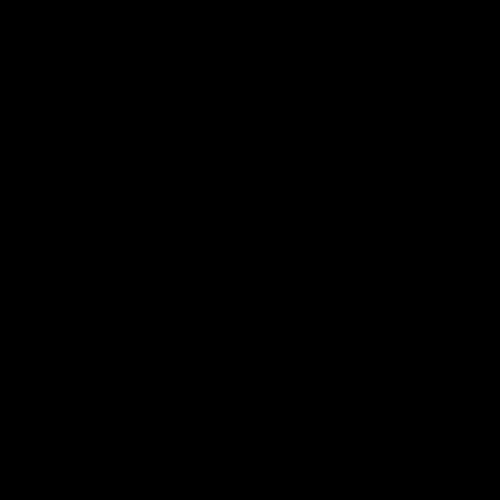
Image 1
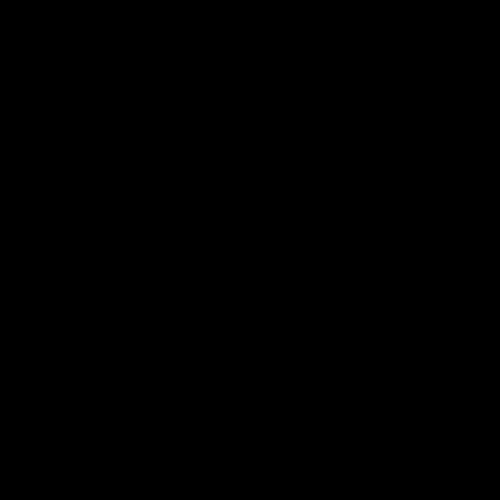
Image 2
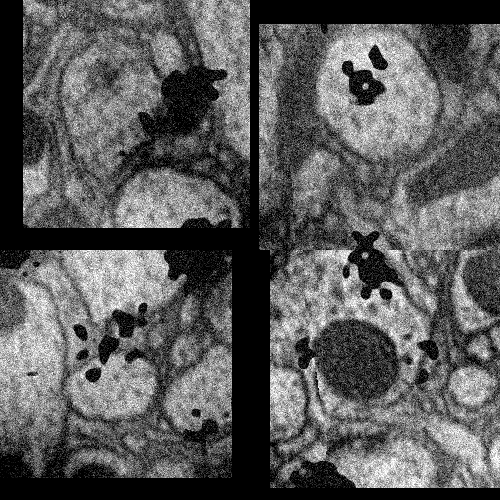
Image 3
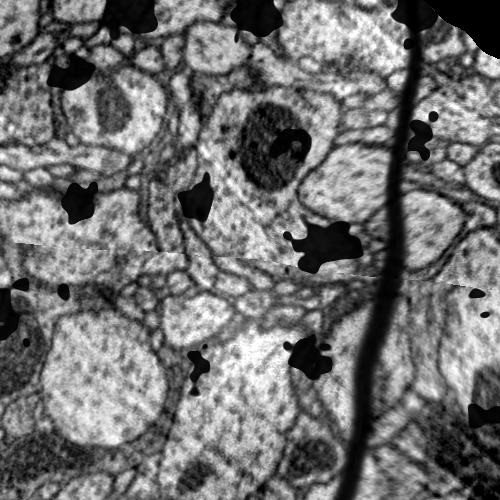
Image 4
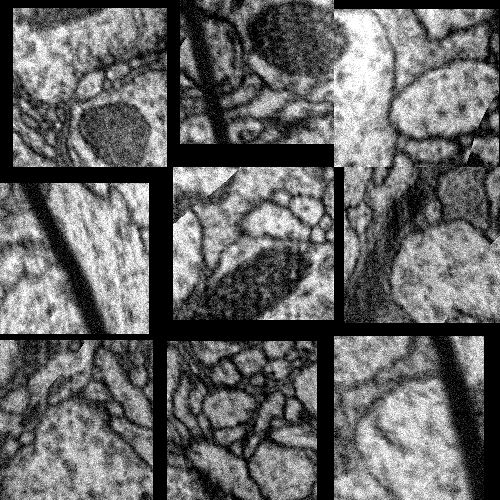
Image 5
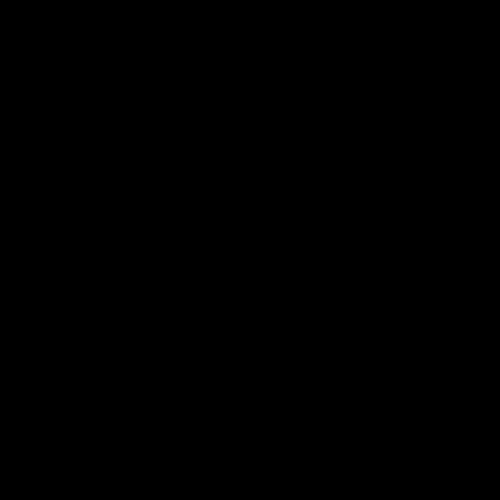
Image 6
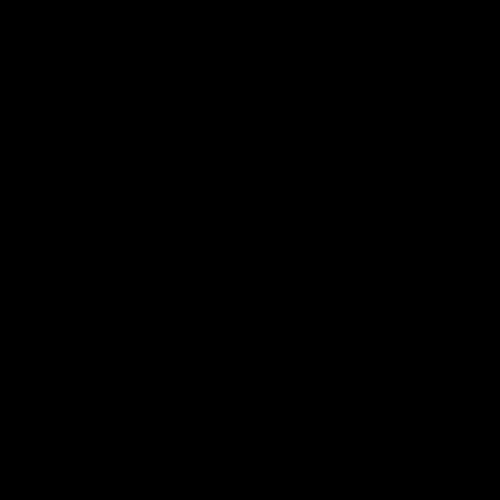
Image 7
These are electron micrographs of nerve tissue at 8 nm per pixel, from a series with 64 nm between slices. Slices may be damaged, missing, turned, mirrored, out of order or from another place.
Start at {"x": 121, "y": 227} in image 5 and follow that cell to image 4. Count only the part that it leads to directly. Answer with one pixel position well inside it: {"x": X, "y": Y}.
{"x": 228, "y": 439}

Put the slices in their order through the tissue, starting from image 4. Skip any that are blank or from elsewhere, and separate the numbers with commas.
4, 3, 5

